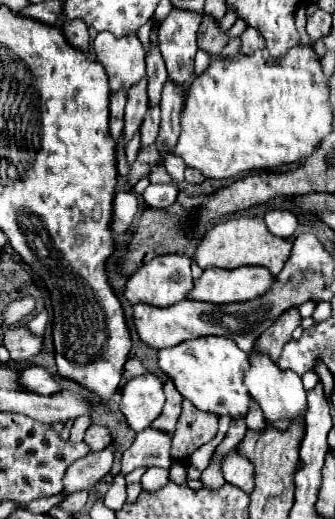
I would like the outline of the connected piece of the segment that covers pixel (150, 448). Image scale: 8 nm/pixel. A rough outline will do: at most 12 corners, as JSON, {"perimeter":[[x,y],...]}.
{"perimeter":[[144,429],[124,451],[122,473],[170,467],[172,435]]}

